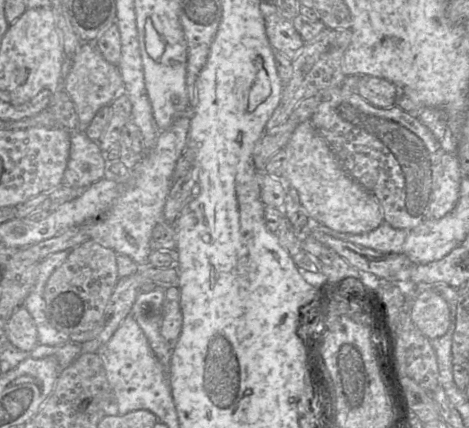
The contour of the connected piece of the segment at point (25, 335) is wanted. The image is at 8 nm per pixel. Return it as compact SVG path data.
M23 305L11 315L7 323L7 337L13 346L25 352L31 352L39 344L35 320Z

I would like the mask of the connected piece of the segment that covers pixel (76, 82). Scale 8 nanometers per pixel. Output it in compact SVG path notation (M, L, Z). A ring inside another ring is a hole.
M83 42L72 58L72 67L64 79L64 89L75 106L79 129L85 132L98 110L110 105L115 97L123 92L123 82L119 67L107 62L94 42Z

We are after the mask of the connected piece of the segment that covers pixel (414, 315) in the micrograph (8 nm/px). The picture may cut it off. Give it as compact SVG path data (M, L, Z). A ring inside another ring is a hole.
M433 289L417 295L410 308L410 317L417 330L429 340L444 336L450 327L448 304Z

